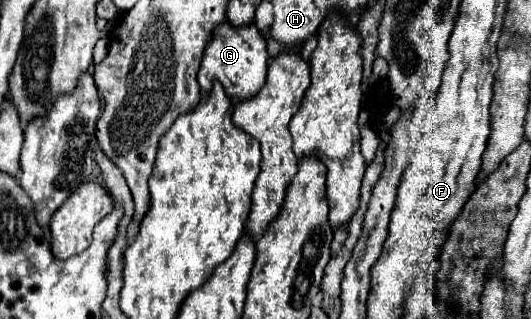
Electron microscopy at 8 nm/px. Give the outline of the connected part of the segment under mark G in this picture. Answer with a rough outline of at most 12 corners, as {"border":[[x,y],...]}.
{"border":[[253,23],[215,29],[197,81],[233,101],[265,85],[269,55]]}

